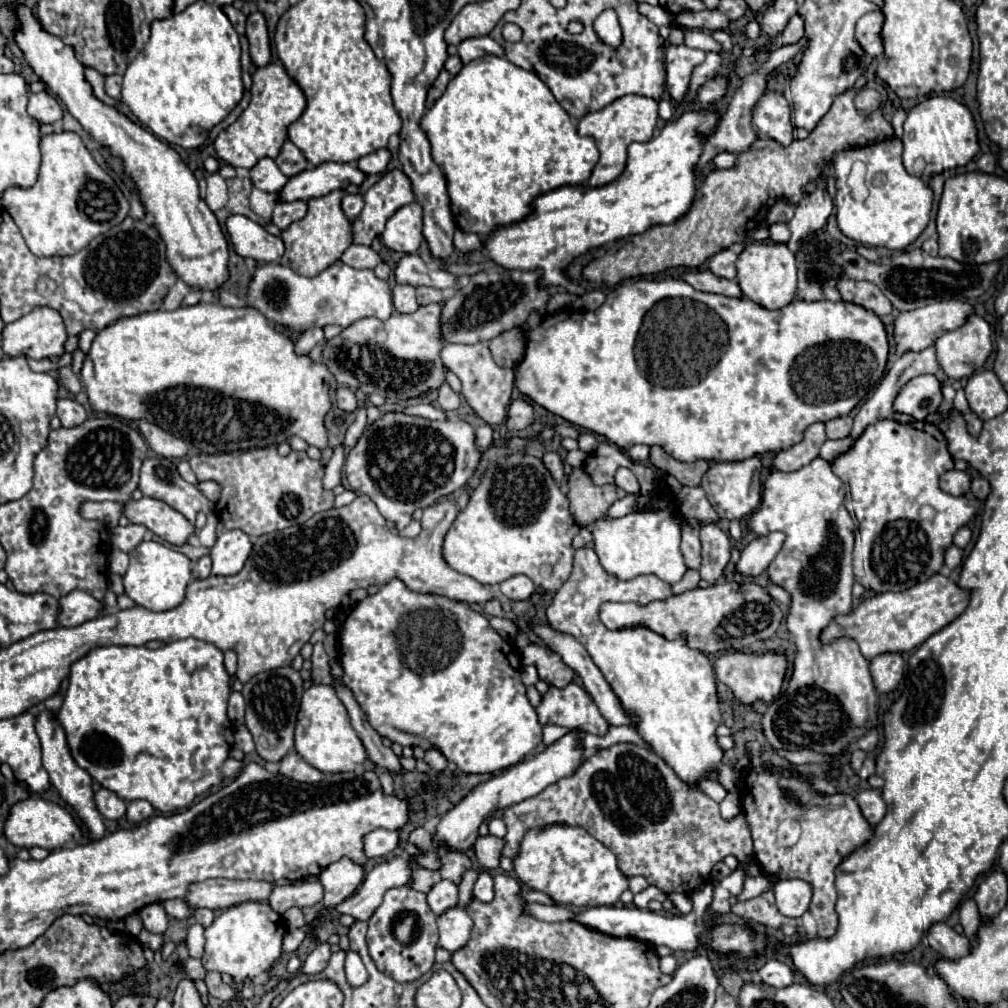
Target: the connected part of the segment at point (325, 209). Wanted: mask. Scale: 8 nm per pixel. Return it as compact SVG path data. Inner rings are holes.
M334 190L326 196L308 200L308 214L302 220L292 222L280 236L286 246L286 252L280 258L280 264L296 270L302 276L318 276L324 268L330 268L336 260L342 258L342 254L352 244L350 220L344 216L340 208L342 196L344 196L344 190Z

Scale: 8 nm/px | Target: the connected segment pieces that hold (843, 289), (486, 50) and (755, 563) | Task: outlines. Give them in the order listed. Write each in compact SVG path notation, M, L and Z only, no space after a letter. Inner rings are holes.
M840 278L836 288L838 288L844 302L858 304L858 306L874 312L880 318L892 312L890 300L872 282L858 282L858 280L850 280L850 278Z
M480 36L480 38L468 38L458 46L458 56L462 58L464 64L468 64L470 60L488 56L488 54L496 54L496 56L504 56L504 48L502 44L498 44L496 40L492 40L490 36Z
M772 532L768 536L756 538L742 550L740 562L736 564L736 572L746 578L762 574L770 566L770 562L776 558L782 542L784 542L782 532Z

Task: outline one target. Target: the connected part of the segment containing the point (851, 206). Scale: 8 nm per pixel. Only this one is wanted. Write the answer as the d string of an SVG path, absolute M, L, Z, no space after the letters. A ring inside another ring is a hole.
M888 138L870 146L842 150L834 158L834 176L836 176L836 208L838 208L838 228L844 236L862 242L864 246L884 246L890 250L902 250L912 244L928 224L932 208L932 190L924 184L922 178L910 176L902 164L902 142L898 138ZM856 160L862 160L868 166L868 190L870 194L858 202L852 196L852 190L846 184L850 168Z

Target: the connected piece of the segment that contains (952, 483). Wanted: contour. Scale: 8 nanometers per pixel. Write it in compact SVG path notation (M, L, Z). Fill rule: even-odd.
M948 470L940 476L940 488L952 496L962 496L970 488L970 478L966 472Z

